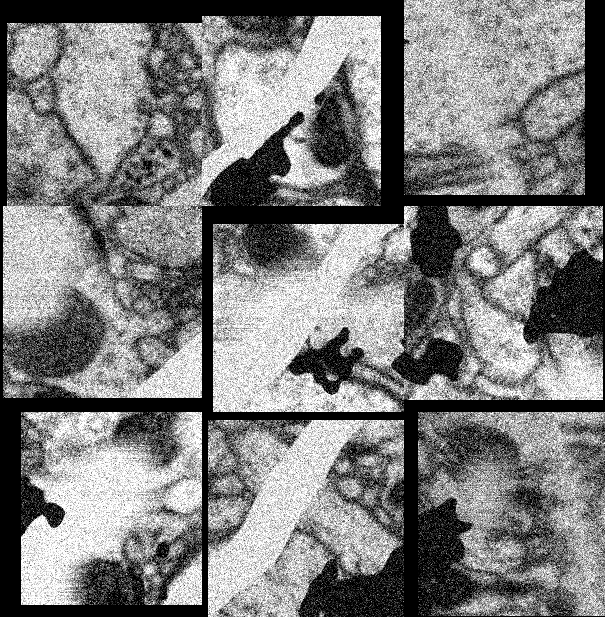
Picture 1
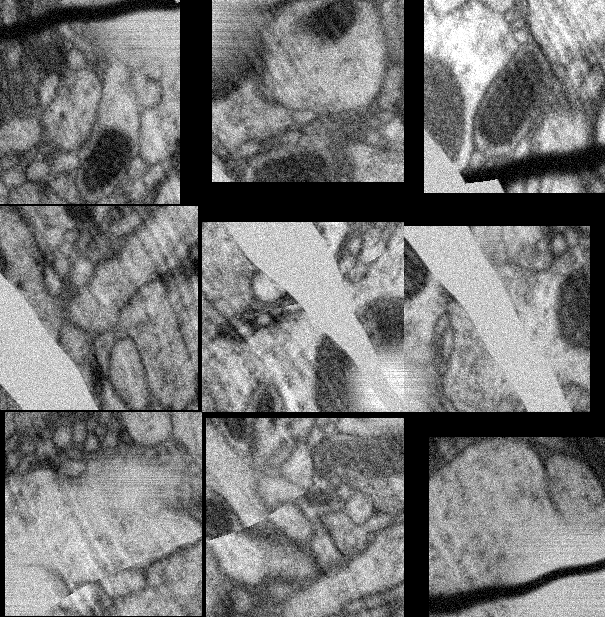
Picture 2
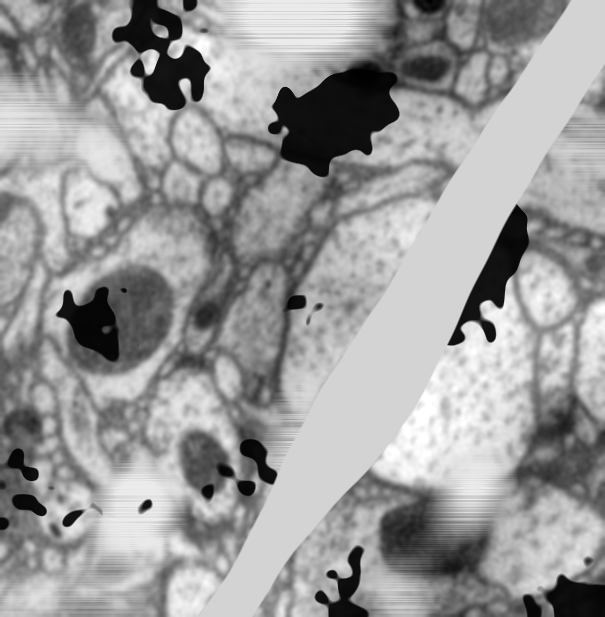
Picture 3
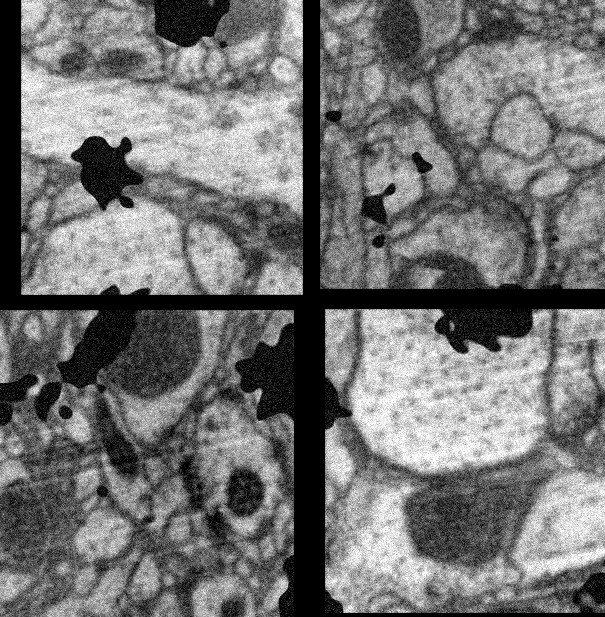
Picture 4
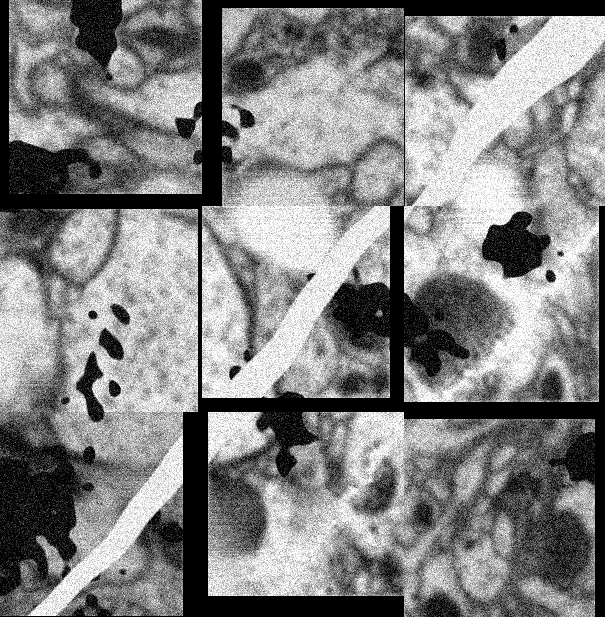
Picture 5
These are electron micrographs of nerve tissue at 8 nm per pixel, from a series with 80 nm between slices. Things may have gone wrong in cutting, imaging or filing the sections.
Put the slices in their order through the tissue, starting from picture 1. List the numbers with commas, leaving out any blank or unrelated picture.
1, 2, 5, 3, 4

